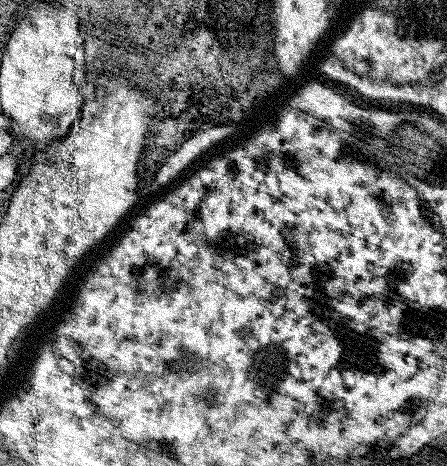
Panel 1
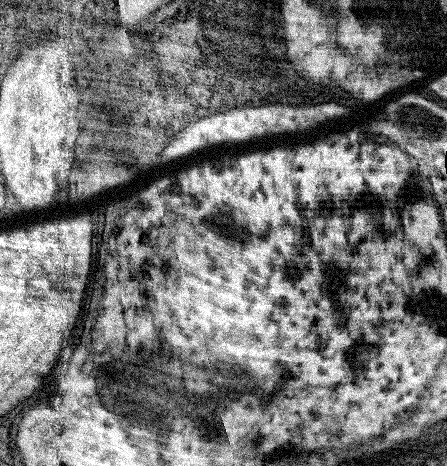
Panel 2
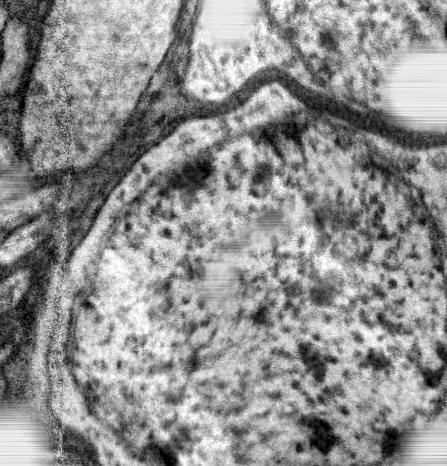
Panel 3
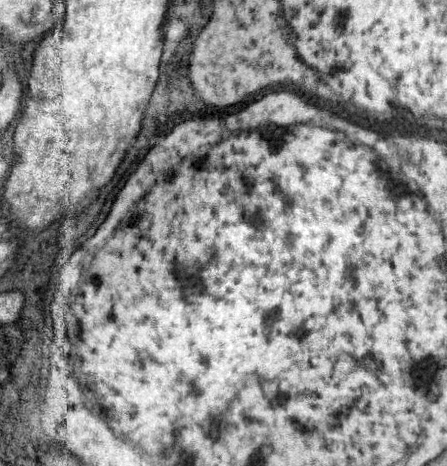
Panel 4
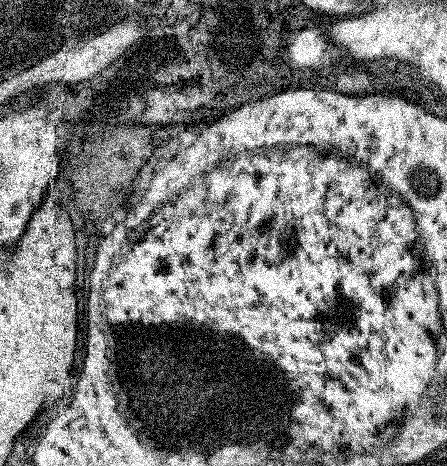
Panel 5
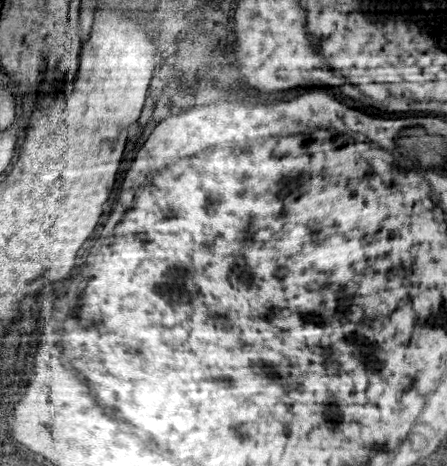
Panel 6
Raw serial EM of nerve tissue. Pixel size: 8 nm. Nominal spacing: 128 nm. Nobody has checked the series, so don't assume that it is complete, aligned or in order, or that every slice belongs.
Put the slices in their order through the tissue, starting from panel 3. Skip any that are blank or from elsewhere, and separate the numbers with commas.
3, 4, 6, 1, 2, 5

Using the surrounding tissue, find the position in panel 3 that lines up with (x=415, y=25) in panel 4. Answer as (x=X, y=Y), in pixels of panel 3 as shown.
(x=417, y=22)

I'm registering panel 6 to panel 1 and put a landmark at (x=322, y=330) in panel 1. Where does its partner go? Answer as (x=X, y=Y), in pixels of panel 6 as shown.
(x=326, y=341)

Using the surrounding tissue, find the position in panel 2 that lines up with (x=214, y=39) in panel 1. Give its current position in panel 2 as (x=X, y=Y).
(x=200, y=22)

